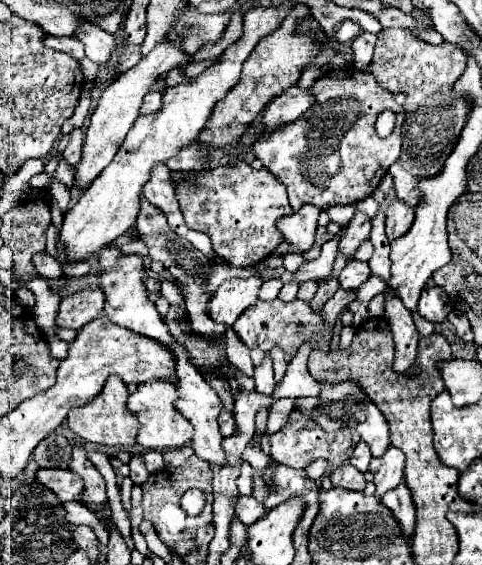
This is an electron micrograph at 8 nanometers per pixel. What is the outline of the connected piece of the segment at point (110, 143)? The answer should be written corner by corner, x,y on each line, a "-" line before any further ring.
161,41
135,67
125,71
121,77
117,77
103,91
103,95
101,95
101,99
99,99
93,115
91,115
91,123
89,123
89,127
85,131
85,143
83,143
81,161
75,167
73,185
77,189
87,189
93,183
93,179
113,161
115,153
119,151
119,147
125,141
125,135
129,133
129,129
135,123
135,119
139,117
139,107
143,103
143,95
151,89
151,85
157,81
157,77
161,73
171,71
175,65
179,65
183,61
185,61
185,53
179,49
177,41

